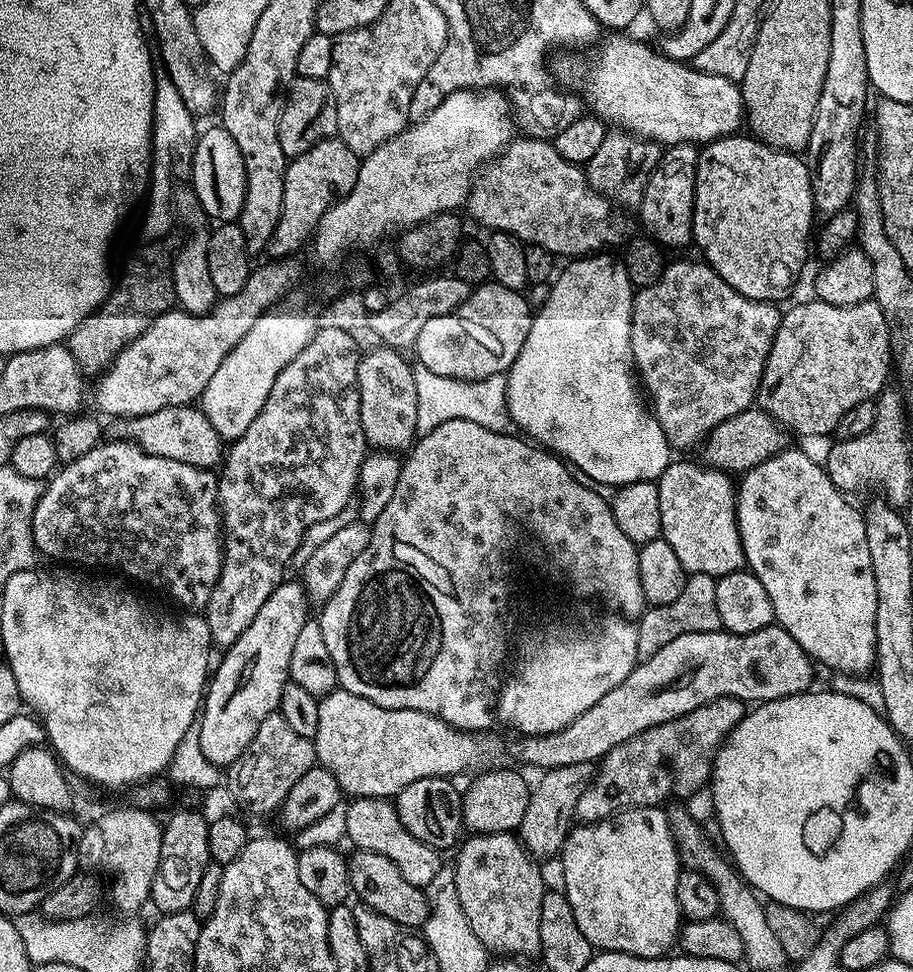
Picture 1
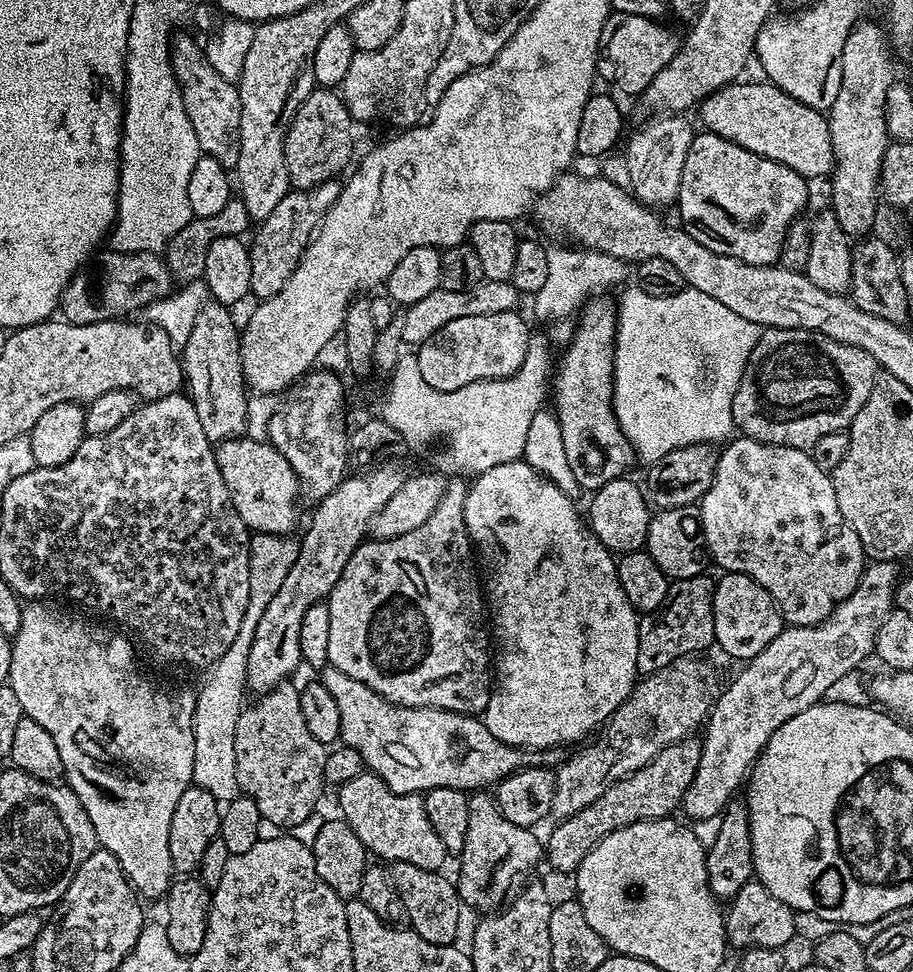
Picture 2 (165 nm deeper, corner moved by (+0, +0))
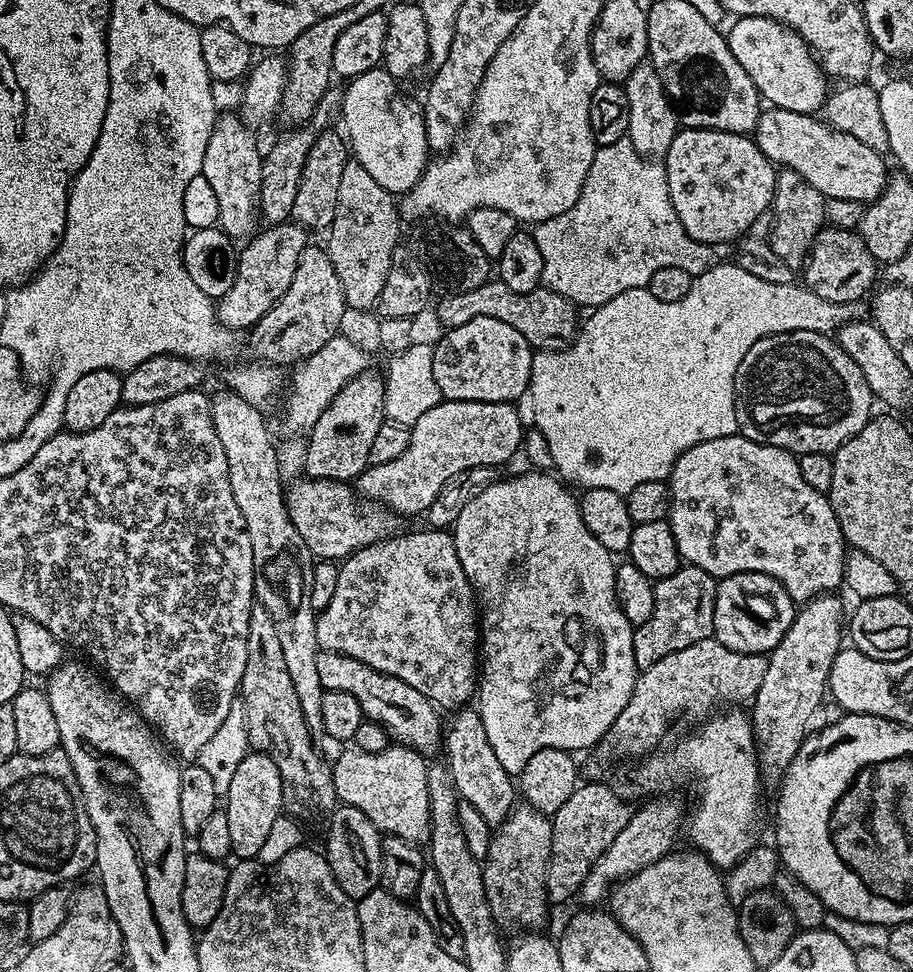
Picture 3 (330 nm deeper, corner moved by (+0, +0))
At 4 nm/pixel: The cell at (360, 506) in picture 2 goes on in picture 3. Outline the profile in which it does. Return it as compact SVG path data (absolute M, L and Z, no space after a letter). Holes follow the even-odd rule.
M445 400L435 404L418 422L410 425L410 446L391 462L373 464L356 477L354 488L365 500L383 504L400 517L427 513L438 498L438 490L458 474L471 468L495 469L504 464L520 448L524 440L524 424L515 403L470 402Z

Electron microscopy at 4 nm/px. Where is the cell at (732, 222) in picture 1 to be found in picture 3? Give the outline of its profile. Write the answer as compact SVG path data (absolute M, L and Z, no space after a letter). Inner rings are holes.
M681 127L670 150L662 158L664 177L670 190L670 202L690 238L704 244L721 246L727 240L739 241L758 217L769 211L774 194L777 169L767 160L755 139L738 132L719 132L709 128Z

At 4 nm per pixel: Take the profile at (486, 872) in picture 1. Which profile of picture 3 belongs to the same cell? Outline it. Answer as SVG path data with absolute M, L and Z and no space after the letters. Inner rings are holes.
M465 706L451 713L452 721L447 721L444 744L448 748L447 767L452 774L452 781L461 800L470 802L482 818L493 826L499 826L511 814L518 800L518 788L514 777L502 770L502 762L494 755L494 749L486 738L482 718L475 707Z

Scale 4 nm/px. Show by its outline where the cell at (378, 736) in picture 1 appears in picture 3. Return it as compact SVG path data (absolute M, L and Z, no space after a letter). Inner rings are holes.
M320 651L318 658L318 678L322 678L325 690L337 688L346 690L346 694L354 694L358 698L358 706L362 706L365 717L378 723L388 732L389 737L405 748L413 748L415 752L432 758L442 748L442 720L426 694L418 694L414 686L406 686L402 678L394 678L390 674L382 674L374 670L374 666L366 666L366 662L358 662L358 658L350 658L346 654Z

